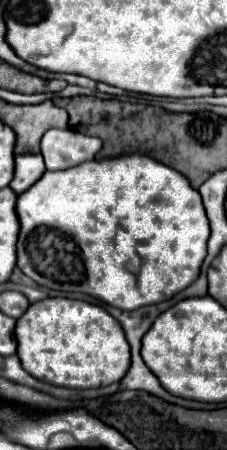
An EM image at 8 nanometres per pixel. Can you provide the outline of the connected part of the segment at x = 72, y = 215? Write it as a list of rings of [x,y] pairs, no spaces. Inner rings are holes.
[[[126,154],[126,156],[118,156],[118,158],[90,160],[90,162],[82,162],[80,166],[72,166],[68,170],[44,172],[44,178],[40,178],[40,182],[36,182],[36,186],[30,186],[24,194],[18,196],[16,212],[18,212],[18,220],[20,220],[20,234],[18,234],[18,244],[16,244],[18,268],[28,278],[32,278],[36,284],[50,288],[50,290],[80,292],[80,294],[94,296],[120,310],[136,310],[140,306],[148,306],[148,304],[156,304],[156,302],[172,298],[174,294],[178,294],[180,290],[184,290],[198,278],[202,260],[206,258],[206,242],[210,236],[210,224],[208,224],[198,190],[194,190],[190,186],[188,178],[182,176],[178,170],[174,170],[162,162],[156,162],[148,156],[142,156],[142,154]]]

